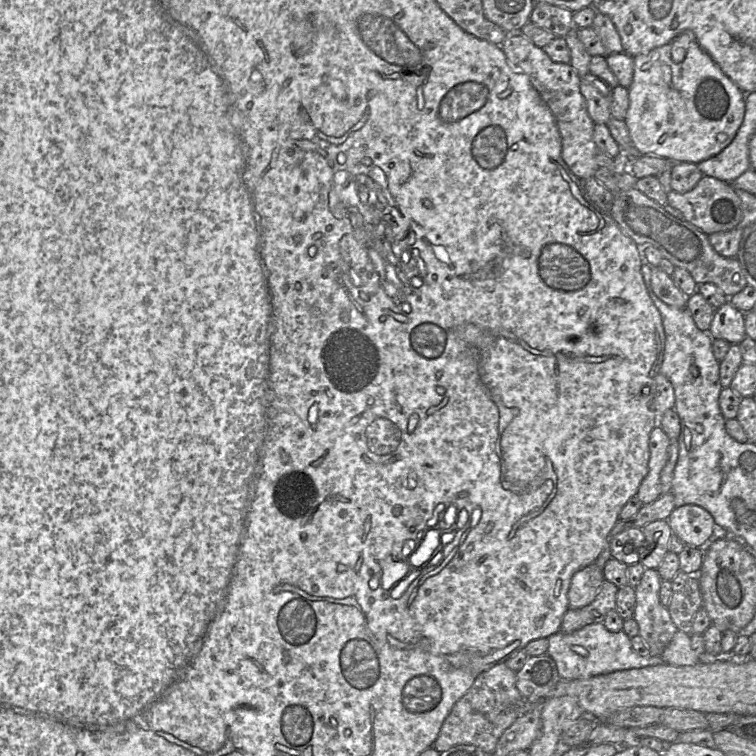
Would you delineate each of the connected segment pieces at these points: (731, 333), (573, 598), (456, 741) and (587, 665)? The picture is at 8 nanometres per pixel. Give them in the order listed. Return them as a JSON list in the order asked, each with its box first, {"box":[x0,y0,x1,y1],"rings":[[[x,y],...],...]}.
[{"box":[708,300,746,344],"rings":[[[728,300],[715,310],[708,333],[713,340],[723,339],[731,344],[740,344],[746,337],[744,315]]]},{"box":[568,563,604,609],"rings":[[[595,563],[577,571],[568,589],[569,608],[579,609],[589,605],[604,582],[603,570]]]},{"box":[432,662,526,755],"rings":[[[505,662],[499,663],[482,672],[471,688],[454,704],[432,747],[442,753],[456,745],[470,744],[479,747],[487,755],[492,755],[500,736],[525,711],[526,701],[516,687],[516,673],[509,669]]]},{"box":[548,623,664,680],"rings":[[[593,623],[572,633],[561,631],[548,637],[549,655],[556,663],[562,680],[586,679],[592,676],[608,674],[619,670],[642,668],[664,663],[660,656],[642,657],[631,646],[631,638],[623,631],[611,632],[603,623]]]}]

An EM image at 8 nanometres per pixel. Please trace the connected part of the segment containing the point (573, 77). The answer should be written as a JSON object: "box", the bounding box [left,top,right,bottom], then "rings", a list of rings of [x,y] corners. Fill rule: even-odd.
{"box":[500,32,599,179],"rings":[[[521,32],[507,33],[500,46],[510,65],[527,75],[552,112],[561,137],[561,155],[568,168],[580,179],[592,177],[599,167],[593,138],[595,123],[588,114],[586,100],[580,92],[580,75],[570,63],[552,61],[541,47],[537,47]]]}

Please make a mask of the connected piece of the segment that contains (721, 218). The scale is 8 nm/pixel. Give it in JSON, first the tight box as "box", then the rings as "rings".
{"box":[667,175,742,234],"rings":[[[703,175],[697,185],[685,193],[671,191],[667,203],[682,212],[684,220],[693,224],[705,234],[729,231],[742,219],[741,201],[731,184],[714,177]]]}

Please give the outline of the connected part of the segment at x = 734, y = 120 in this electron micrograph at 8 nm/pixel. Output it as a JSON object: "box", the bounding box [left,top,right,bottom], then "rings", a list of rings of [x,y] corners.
{"box":[624,31,745,164],"rings":[[[683,31],[669,43],[652,49],[646,54],[633,57],[634,75],[632,84],[627,88],[629,95],[629,107],[624,119],[631,141],[642,155],[659,156],[669,160],[672,163],[688,162],[698,164],[719,154],[734,139],[739,127],[741,126],[745,114],[745,95],[744,93],[725,73],[720,69],[712,57],[701,48],[695,35],[690,31]]]}

